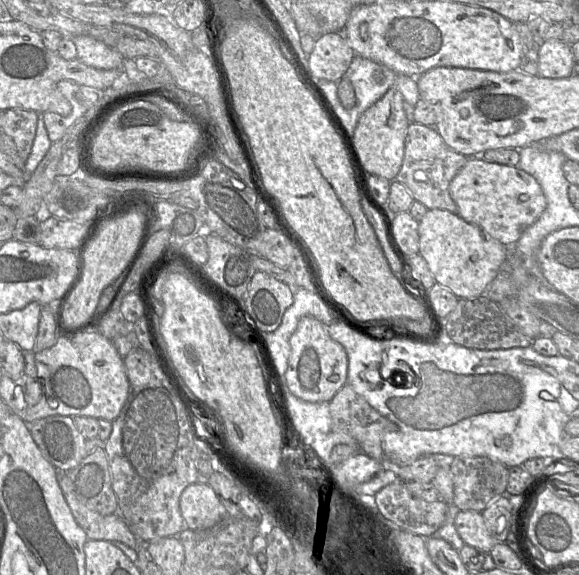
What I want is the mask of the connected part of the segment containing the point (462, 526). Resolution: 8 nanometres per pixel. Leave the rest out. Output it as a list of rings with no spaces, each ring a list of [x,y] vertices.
[[[459,510],[454,523],[457,533],[469,546],[489,553],[496,543],[479,511]]]

